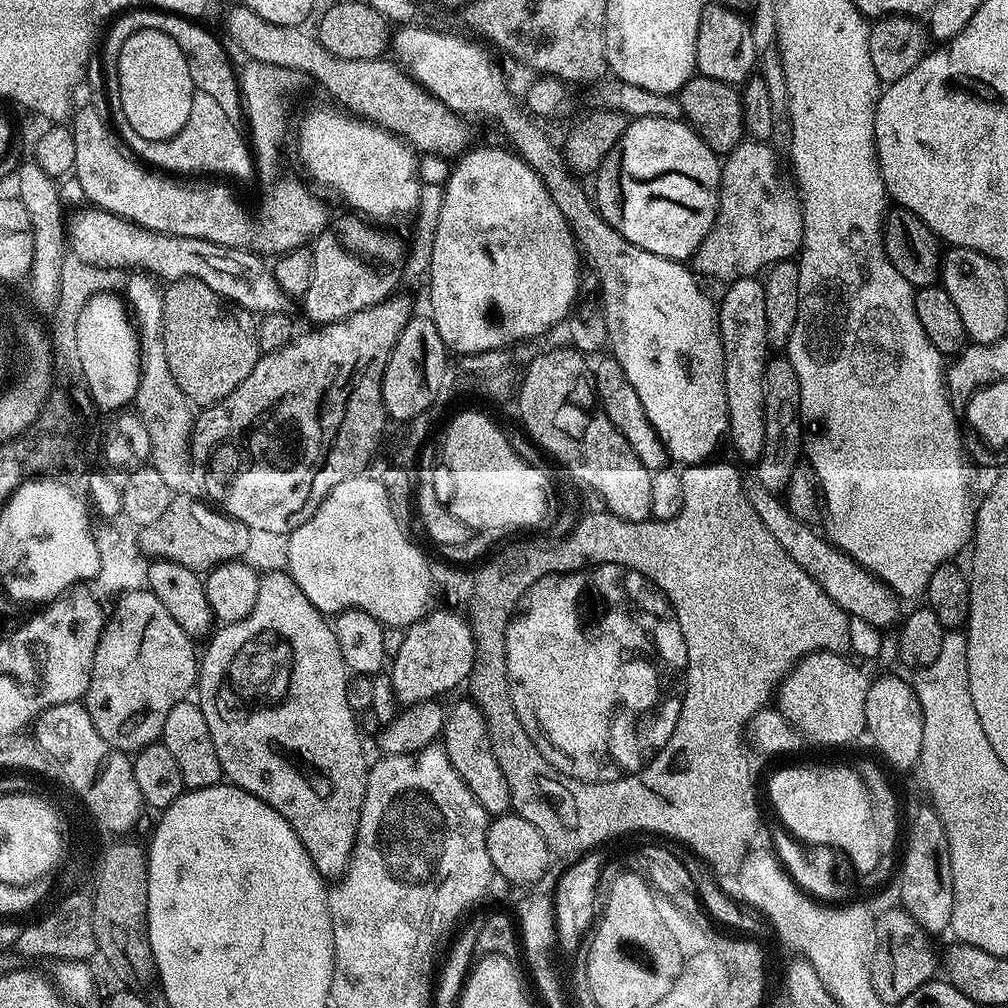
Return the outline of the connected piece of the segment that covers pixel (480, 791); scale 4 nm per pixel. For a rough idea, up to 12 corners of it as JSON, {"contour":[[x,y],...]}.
{"contour":[[472,699],[447,709],[442,747],[492,818],[509,815],[510,782]]}

